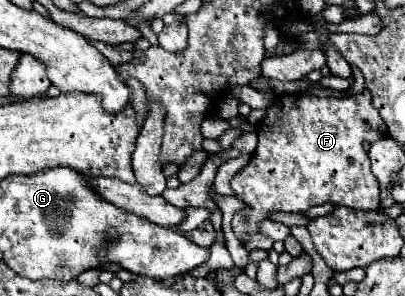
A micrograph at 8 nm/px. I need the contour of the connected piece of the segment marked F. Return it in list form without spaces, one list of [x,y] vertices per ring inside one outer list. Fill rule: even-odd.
[[[364,91],[364,93],[360,93],[360,95],[350,95],[350,97],[308,97],[308,95],[304,95],[304,93],[292,93],[292,95],[280,95],[280,97],[276,97],[276,99],[272,101],[272,105],[268,107],[268,115],[260,121],[262,125],[258,125],[258,147],[256,147],[256,151],[252,153],[250,163],[248,163],[244,169],[240,169],[240,171],[234,175],[234,179],[232,179],[234,195],[236,195],[238,199],[242,199],[244,203],[250,205],[248,211],[244,209],[244,211],[236,213],[236,217],[232,219],[232,227],[234,227],[234,233],[236,233],[238,239],[242,239],[244,233],[256,233],[256,231],[258,231],[258,229],[256,229],[258,217],[266,217],[270,211],[296,211],[296,213],[298,213],[298,211],[308,211],[308,209],[314,207],[314,205],[324,205],[324,203],[328,203],[328,201],[330,201],[332,205],[346,205],[346,207],[352,207],[352,209],[366,209],[366,211],[380,207],[378,181],[376,181],[376,177],[374,177],[372,171],[370,171],[370,159],[368,159],[368,153],[366,153],[366,147],[364,147],[364,145],[366,145],[366,143],[370,145],[372,141],[386,137],[388,131],[386,131],[386,125],[384,125],[382,117],[380,117],[380,115],[376,113],[376,109],[372,107],[370,99],[372,99],[372,95],[370,95],[368,91]],[[244,217],[248,217],[250,221],[248,221],[248,223],[242,223]]]

